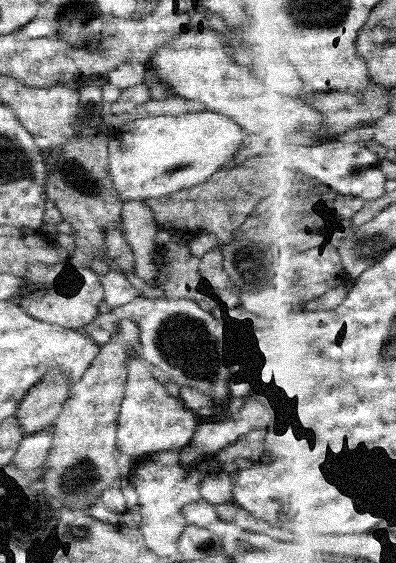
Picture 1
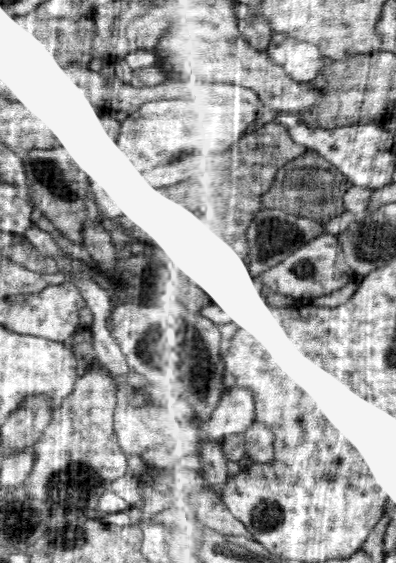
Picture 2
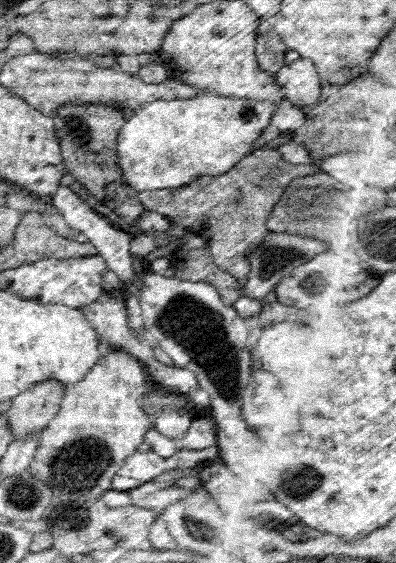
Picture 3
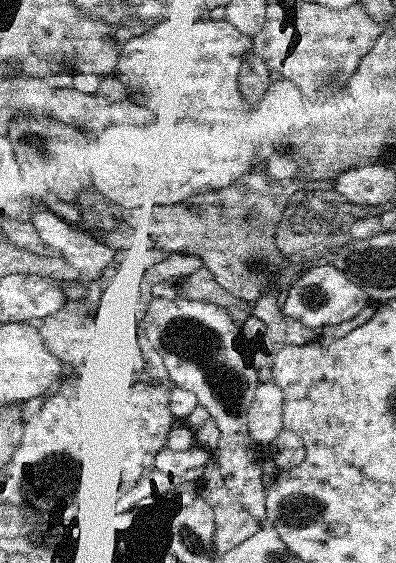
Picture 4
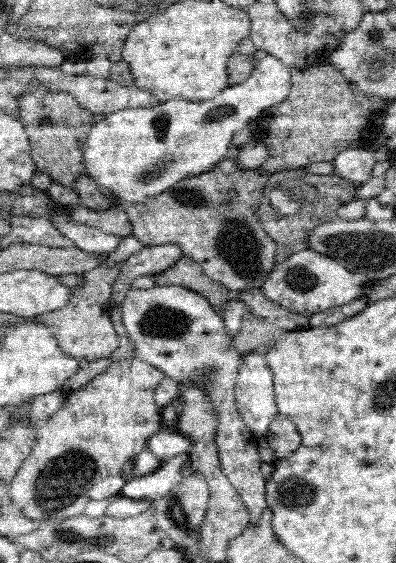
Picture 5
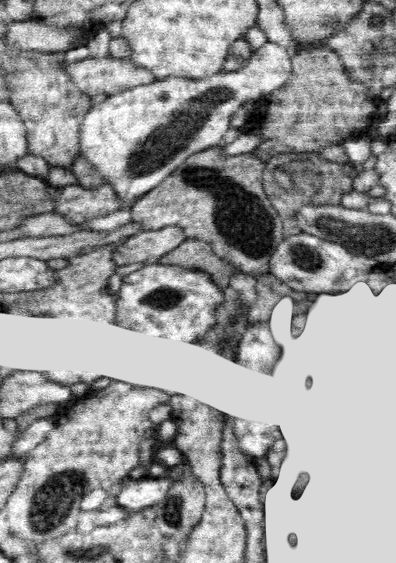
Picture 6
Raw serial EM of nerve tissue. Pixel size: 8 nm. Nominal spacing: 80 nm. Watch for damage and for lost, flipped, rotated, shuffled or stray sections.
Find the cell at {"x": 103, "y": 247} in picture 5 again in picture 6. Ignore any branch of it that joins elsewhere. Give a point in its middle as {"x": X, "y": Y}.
{"x": 141, "y": 137}

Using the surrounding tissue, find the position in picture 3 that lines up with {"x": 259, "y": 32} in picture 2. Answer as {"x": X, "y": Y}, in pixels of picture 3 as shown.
{"x": 272, "y": 48}

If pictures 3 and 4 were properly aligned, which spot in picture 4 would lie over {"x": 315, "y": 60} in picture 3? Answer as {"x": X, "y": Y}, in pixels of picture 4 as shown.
{"x": 300, "y": 82}

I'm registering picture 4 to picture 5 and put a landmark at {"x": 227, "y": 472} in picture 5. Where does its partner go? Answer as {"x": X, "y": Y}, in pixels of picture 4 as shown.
{"x": 232, "y": 485}

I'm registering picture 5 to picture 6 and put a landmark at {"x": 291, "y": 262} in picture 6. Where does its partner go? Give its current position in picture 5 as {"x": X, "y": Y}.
{"x": 288, "y": 284}

